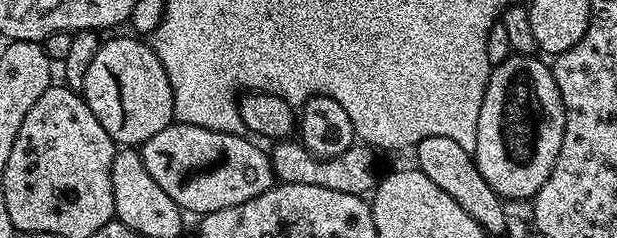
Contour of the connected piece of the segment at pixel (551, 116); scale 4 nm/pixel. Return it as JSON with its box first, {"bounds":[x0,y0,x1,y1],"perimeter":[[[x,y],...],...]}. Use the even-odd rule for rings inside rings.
{"bounds":[472,55,566,201],"perimeter":[[[511,55],[504,63],[493,66],[484,91],[484,103],[480,107],[480,119],[476,123],[476,147],[472,156],[480,175],[506,201],[532,199],[550,178],[556,155],[560,155],[560,143],[564,143],[566,108],[556,87],[554,70],[541,61],[538,55]]]}

